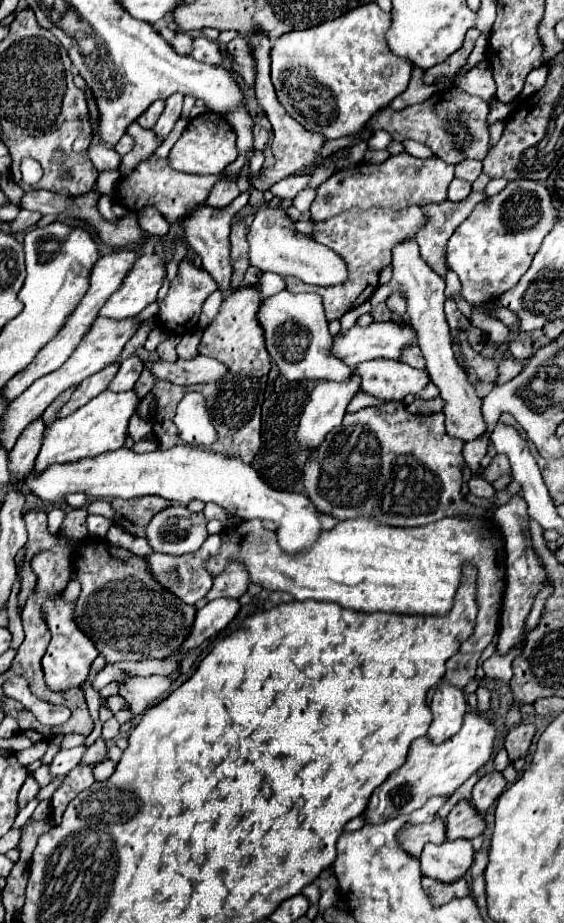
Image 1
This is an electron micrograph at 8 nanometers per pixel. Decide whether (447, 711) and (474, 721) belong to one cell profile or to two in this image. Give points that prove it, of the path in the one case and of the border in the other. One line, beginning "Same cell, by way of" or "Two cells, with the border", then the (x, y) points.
Two cells, with the border (426, 737), (430, 742), (437, 745), (449, 740), (460, 731), (464, 716), (470, 710)

